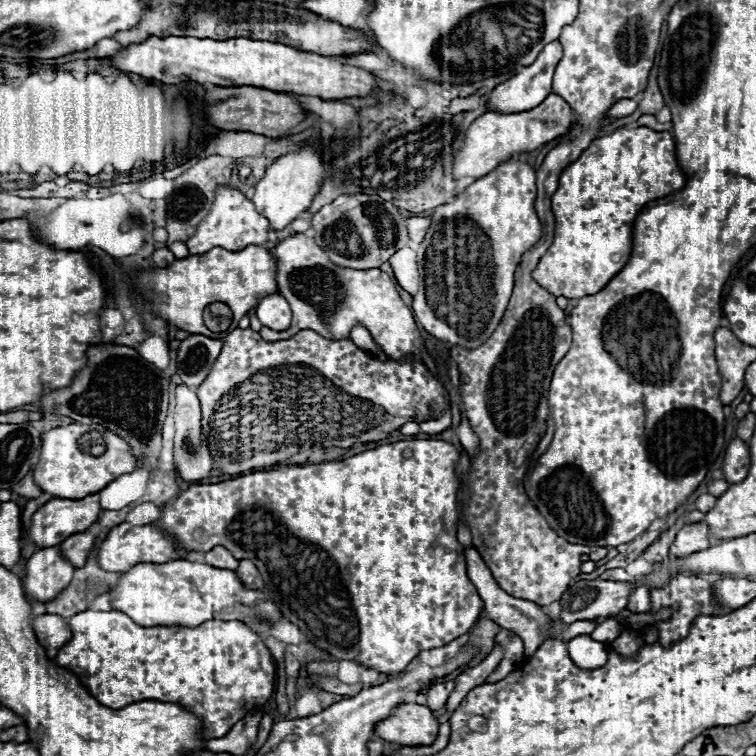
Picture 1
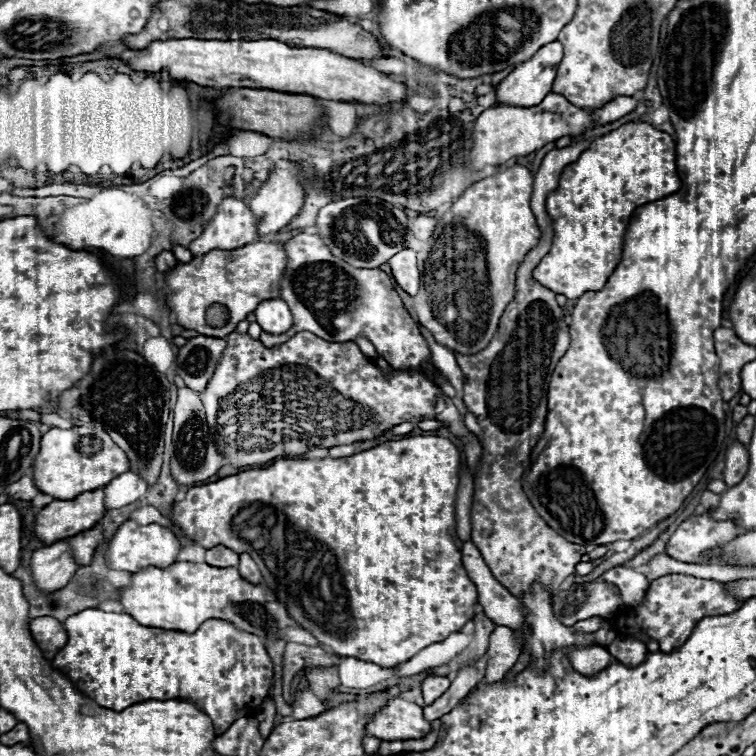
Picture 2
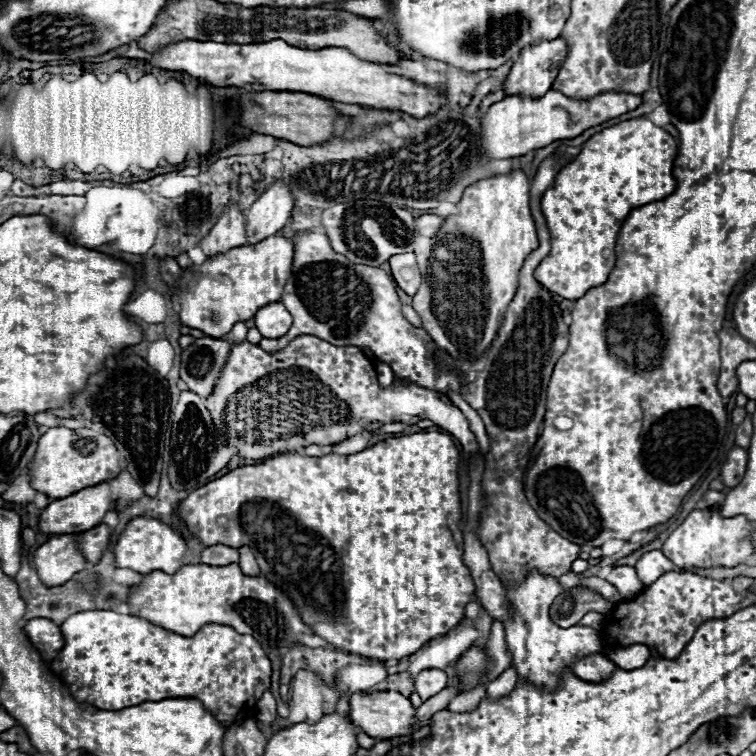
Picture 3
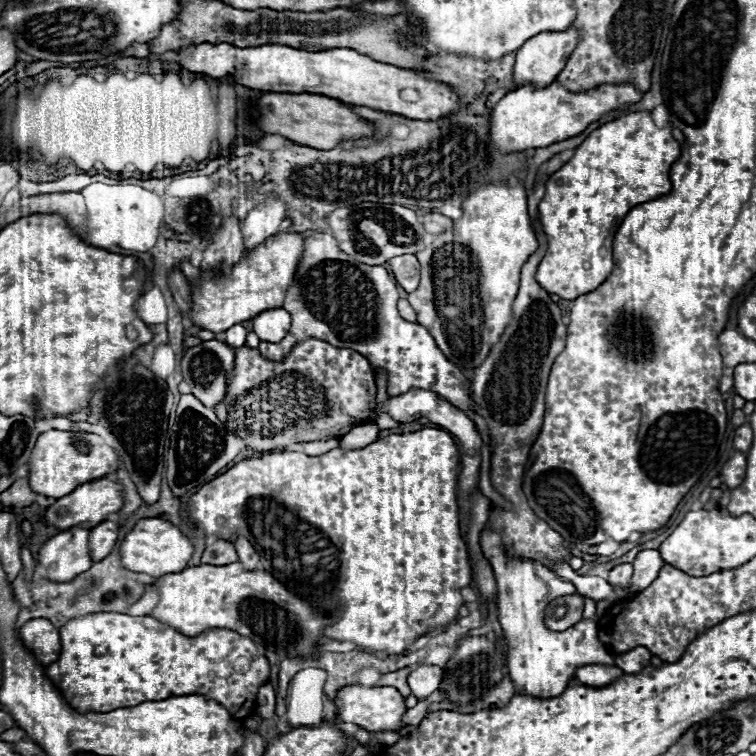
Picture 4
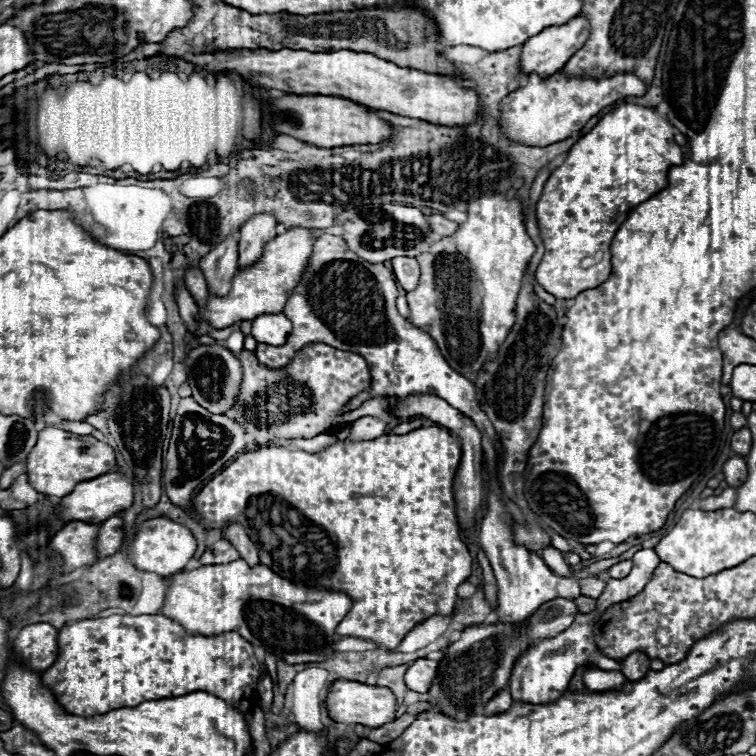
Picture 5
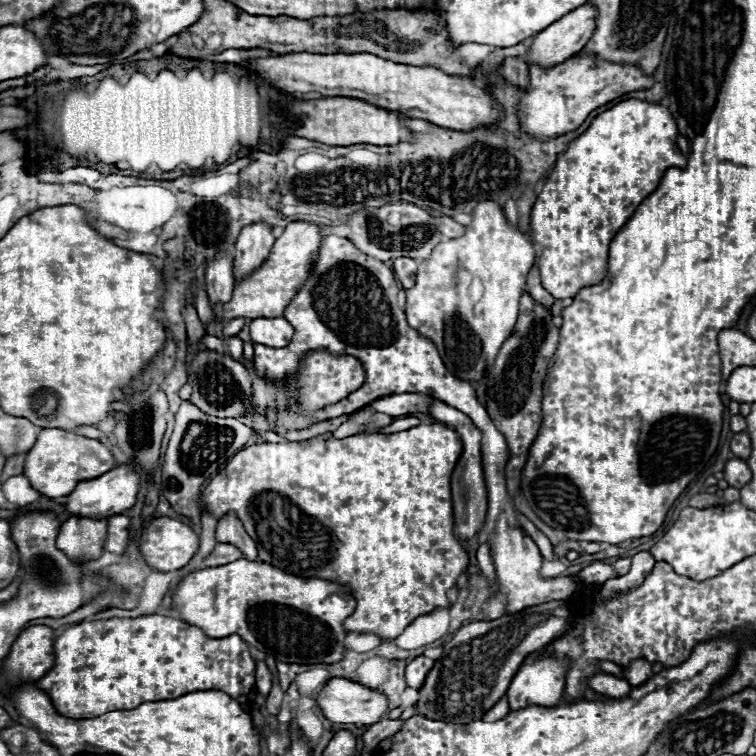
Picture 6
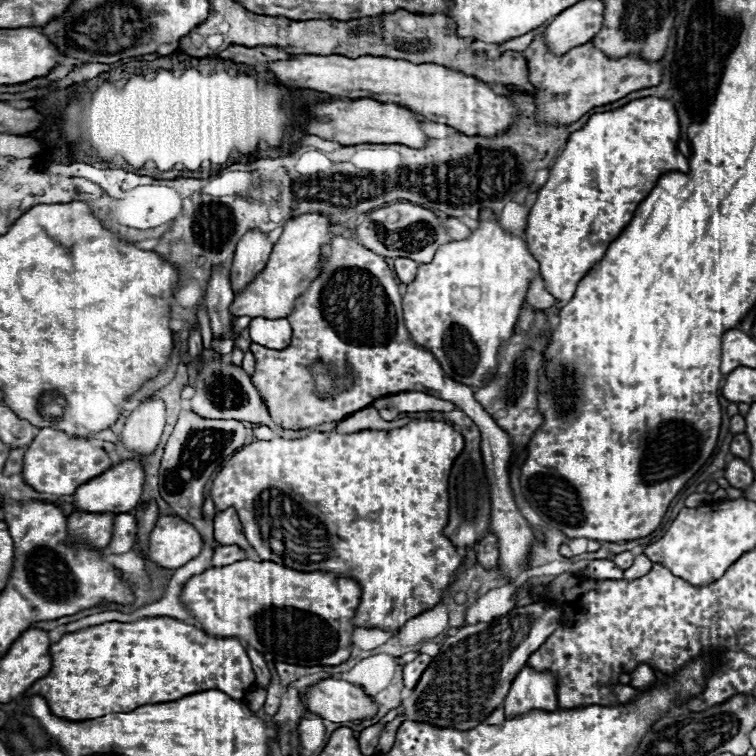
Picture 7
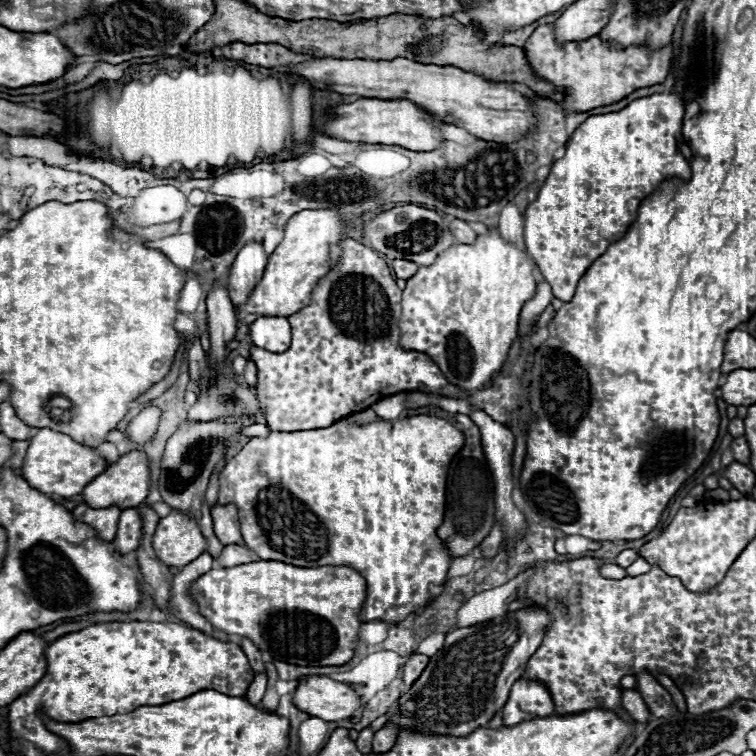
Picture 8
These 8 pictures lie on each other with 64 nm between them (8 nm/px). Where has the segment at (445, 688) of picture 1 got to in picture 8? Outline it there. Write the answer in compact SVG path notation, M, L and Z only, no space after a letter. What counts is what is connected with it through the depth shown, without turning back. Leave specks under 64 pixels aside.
M412 654L410 656L410 660L404 664L404 684L406 686L412 686L414 684L414 680L420 676L420 672L426 668L426 664L428 664L428 656L424 656L424 654Z

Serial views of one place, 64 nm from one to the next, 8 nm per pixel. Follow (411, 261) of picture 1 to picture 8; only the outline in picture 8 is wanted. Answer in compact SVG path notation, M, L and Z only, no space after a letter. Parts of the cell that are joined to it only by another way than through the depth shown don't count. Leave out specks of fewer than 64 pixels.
M398 258L394 260L392 268L394 268L394 274L398 278L402 278L402 280L408 280L408 278L412 278L418 272L418 264L414 264L410 260L398 260Z

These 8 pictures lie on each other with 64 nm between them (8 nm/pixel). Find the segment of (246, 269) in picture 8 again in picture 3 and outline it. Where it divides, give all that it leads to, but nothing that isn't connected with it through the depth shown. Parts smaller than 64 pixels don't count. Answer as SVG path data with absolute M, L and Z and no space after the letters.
M276 180L270 188L266 188L246 214L248 242L256 244L282 230L292 216L294 204L294 194L284 180Z

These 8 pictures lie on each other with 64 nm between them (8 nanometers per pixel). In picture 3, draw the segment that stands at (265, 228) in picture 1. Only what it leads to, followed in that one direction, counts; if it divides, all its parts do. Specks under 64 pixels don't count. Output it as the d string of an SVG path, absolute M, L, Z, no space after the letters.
M232 202L224 208L212 230L198 242L198 248L202 248L206 256L214 256L218 252L228 252L246 244L246 216L242 214L240 206Z

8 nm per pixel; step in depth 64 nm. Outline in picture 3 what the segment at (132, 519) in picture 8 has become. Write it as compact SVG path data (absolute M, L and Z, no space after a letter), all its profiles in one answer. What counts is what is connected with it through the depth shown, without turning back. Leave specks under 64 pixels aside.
M100 524L100 526L90 528L88 532L84 532L80 536L78 550L82 552L86 562L96 564L96 560L100 560L100 556L102 556L102 552L104 552L108 542L110 542L110 526Z

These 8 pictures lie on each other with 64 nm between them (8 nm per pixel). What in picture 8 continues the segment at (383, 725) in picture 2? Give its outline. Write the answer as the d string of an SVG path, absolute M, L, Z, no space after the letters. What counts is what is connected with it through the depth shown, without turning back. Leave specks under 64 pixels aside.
M326 676L302 678L294 692L294 704L302 712L320 716L326 722L348 720L356 710L362 708L362 700L352 686L334 682Z

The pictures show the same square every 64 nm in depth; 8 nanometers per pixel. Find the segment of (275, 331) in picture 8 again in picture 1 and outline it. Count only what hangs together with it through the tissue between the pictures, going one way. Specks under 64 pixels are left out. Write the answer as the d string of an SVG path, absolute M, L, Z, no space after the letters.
M272 294L262 298L260 304L256 306L256 316L266 328L272 328L276 332L282 332L284 328L288 328L292 320L290 306L282 294Z

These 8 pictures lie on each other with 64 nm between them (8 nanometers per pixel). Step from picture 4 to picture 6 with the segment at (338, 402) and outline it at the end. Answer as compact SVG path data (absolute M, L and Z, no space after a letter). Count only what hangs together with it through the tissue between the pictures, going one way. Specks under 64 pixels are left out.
M324 348L310 350L302 356L298 370L286 378L286 382L272 382L270 378L256 372L254 364L246 364L246 370L252 378L252 392L248 398L250 414L242 416L240 420L250 426L256 434L260 432L276 432L276 428L284 430L306 430L318 424L320 420L314 418L314 412L324 410L332 404L338 404L348 394L358 390L364 384L366 372L362 362L354 356L330 354Z

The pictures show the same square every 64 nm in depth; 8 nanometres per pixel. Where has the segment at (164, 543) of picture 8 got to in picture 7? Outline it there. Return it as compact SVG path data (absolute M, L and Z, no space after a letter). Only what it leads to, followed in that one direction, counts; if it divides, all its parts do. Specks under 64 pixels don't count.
M160 516L150 532L148 558L166 570L176 570L196 558L202 550L202 536L180 516Z

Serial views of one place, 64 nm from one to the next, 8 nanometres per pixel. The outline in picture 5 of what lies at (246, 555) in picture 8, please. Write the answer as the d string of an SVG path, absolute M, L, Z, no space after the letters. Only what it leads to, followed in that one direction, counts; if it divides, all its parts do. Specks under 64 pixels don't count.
M218 540L214 546L206 548L200 562L202 564L228 564L238 558L240 558L240 554L236 552L236 548L228 540Z

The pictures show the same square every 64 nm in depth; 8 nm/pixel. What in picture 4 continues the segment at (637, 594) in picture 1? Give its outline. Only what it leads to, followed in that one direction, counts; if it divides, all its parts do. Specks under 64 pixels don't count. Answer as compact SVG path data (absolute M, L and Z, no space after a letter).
M620 564L620 566L614 566L608 574L608 582L612 586L620 586L620 588L628 588L630 582L632 582L632 564Z

